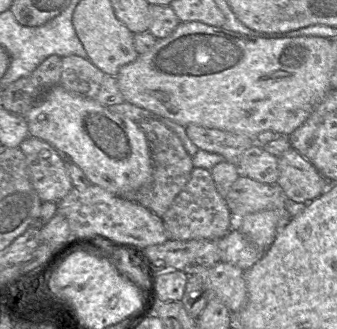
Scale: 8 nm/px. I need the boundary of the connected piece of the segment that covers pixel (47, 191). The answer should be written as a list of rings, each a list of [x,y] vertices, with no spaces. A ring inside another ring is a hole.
[[[27,137],[19,146],[25,155],[30,181],[42,202],[59,202],[73,188],[66,163],[55,148],[35,137]]]

